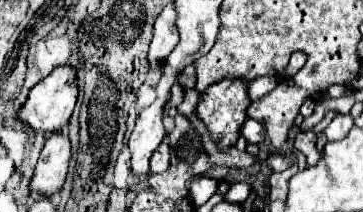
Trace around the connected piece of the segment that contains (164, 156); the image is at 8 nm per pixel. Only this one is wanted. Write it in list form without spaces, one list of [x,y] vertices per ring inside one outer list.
[[[162,142],[150,158],[150,170],[164,172],[168,166],[170,166],[170,146],[168,146],[168,142]]]

